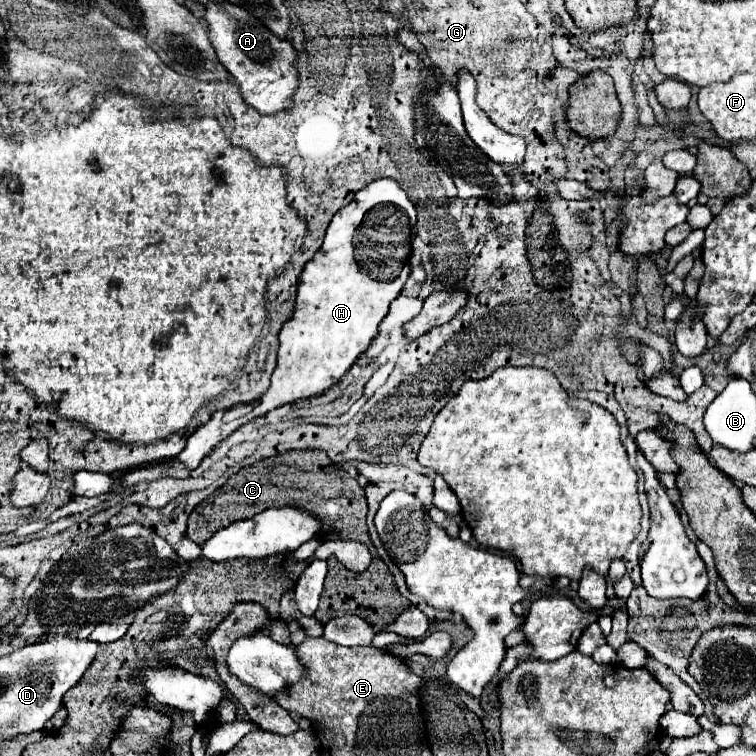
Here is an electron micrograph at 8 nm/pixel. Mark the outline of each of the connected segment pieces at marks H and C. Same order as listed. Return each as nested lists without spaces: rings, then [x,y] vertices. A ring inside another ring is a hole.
[[[393,179],[369,183],[349,205],[335,213],[321,249],[305,263],[297,281],[293,315],[279,331],[279,353],[271,387],[253,403],[253,409],[239,419],[225,423],[225,411],[213,413],[211,419],[189,437],[185,451],[177,457],[187,469],[195,469],[225,437],[247,421],[297,399],[321,395],[349,371],[377,335],[377,327],[387,315],[391,301],[399,295],[409,277],[411,229],[415,227],[415,217],[417,211],[413,203]]]
[[[319,449],[305,451],[287,451],[263,461],[257,461],[249,467],[243,467],[237,475],[229,477],[223,487],[199,503],[189,515],[187,537],[197,545],[211,539],[219,529],[231,525],[233,521],[251,519],[253,515],[271,509],[271,507],[301,507],[315,513],[323,527],[323,541],[349,539],[365,543],[371,551],[375,549],[369,531],[367,531],[367,499],[361,485],[343,469],[335,467],[331,459]]]

